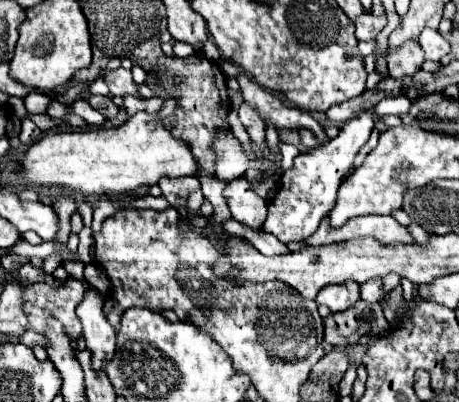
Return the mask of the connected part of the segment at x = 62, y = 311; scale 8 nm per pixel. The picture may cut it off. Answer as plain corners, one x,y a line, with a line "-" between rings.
68,277
62,287
50,287
44,283
36,283
24,289
24,311
30,319
30,327
42,333
48,317
56,317
66,327
66,333
74,339
80,335
82,325
76,317
76,305
84,295
84,285

